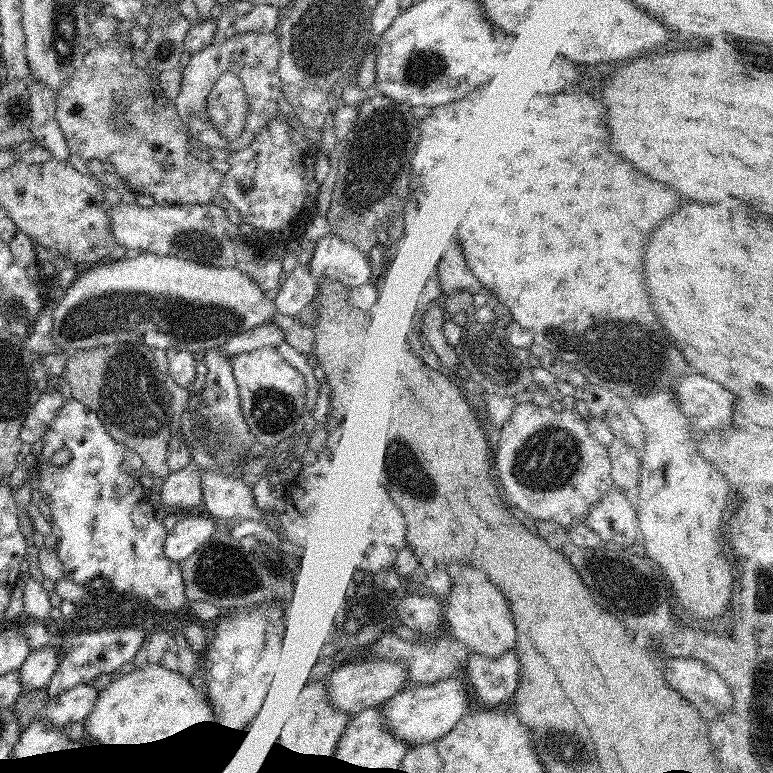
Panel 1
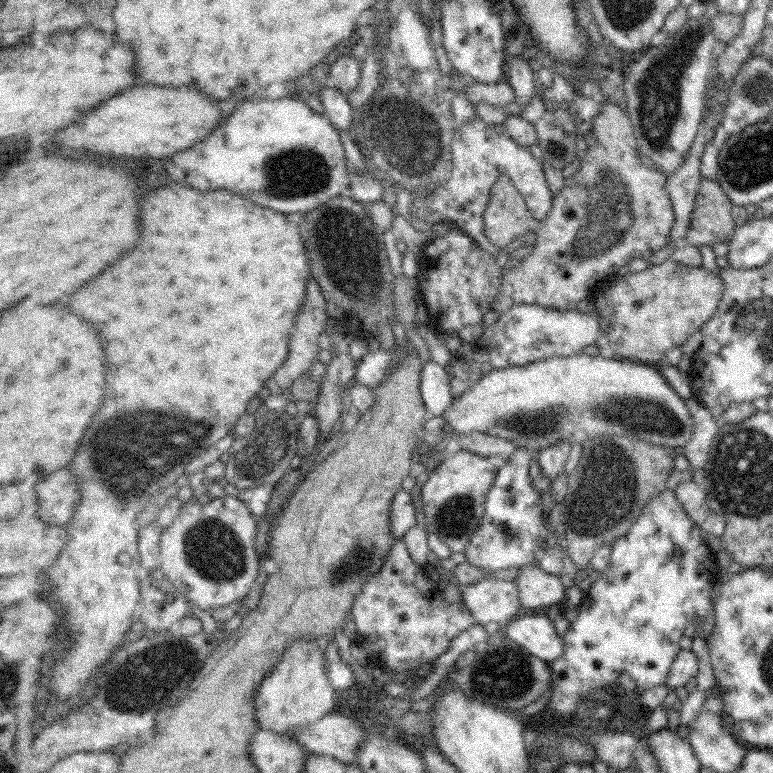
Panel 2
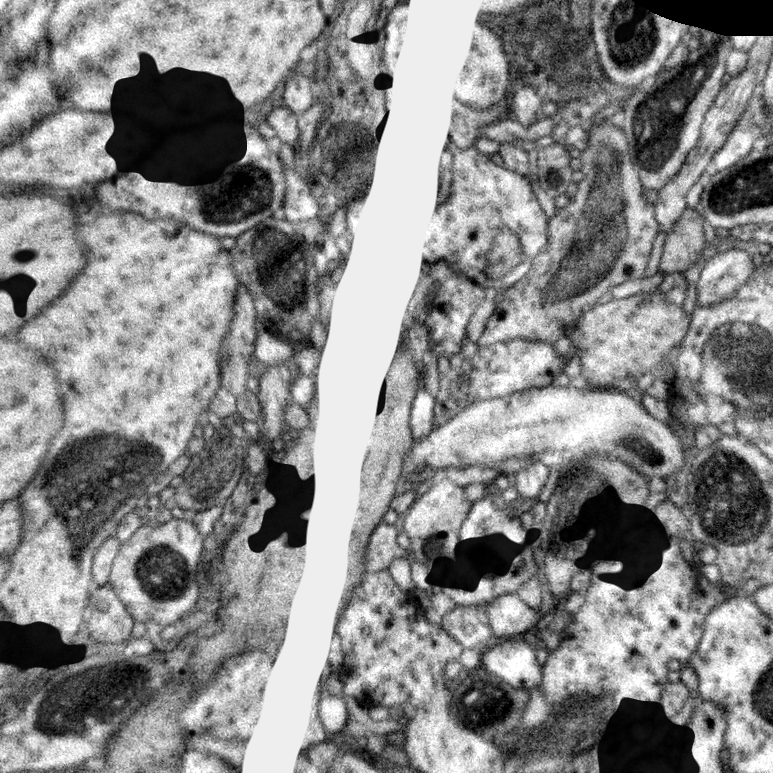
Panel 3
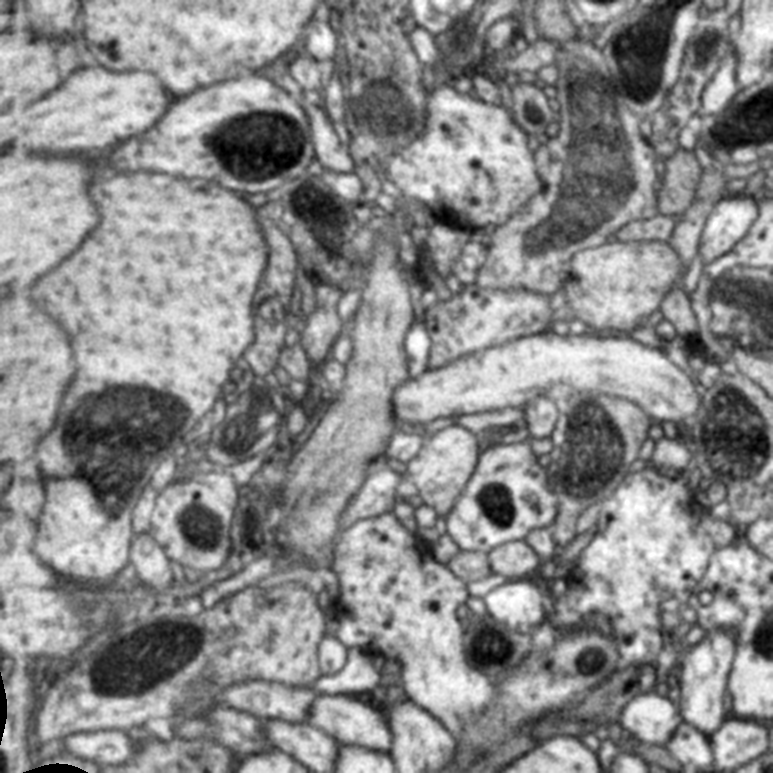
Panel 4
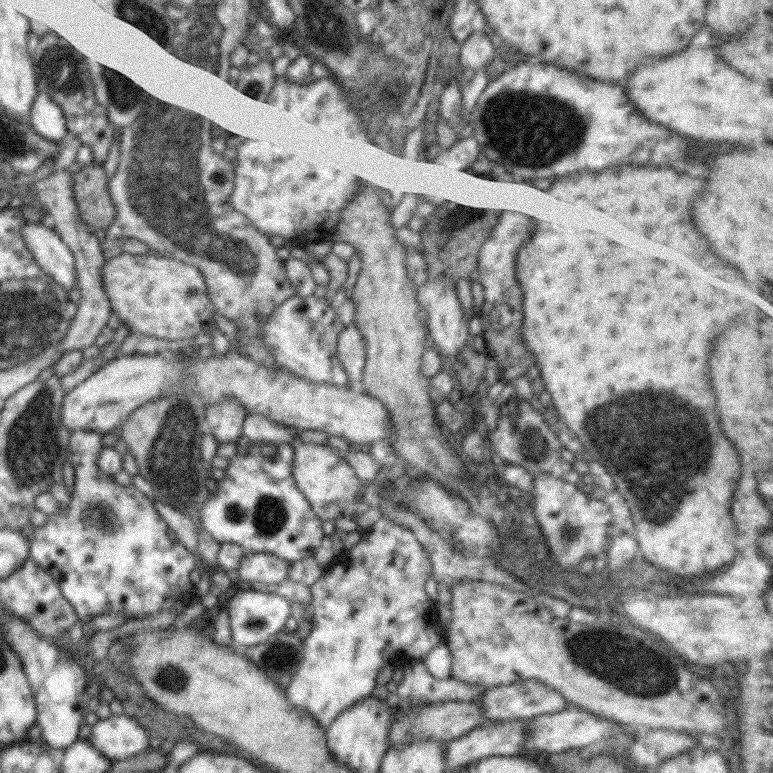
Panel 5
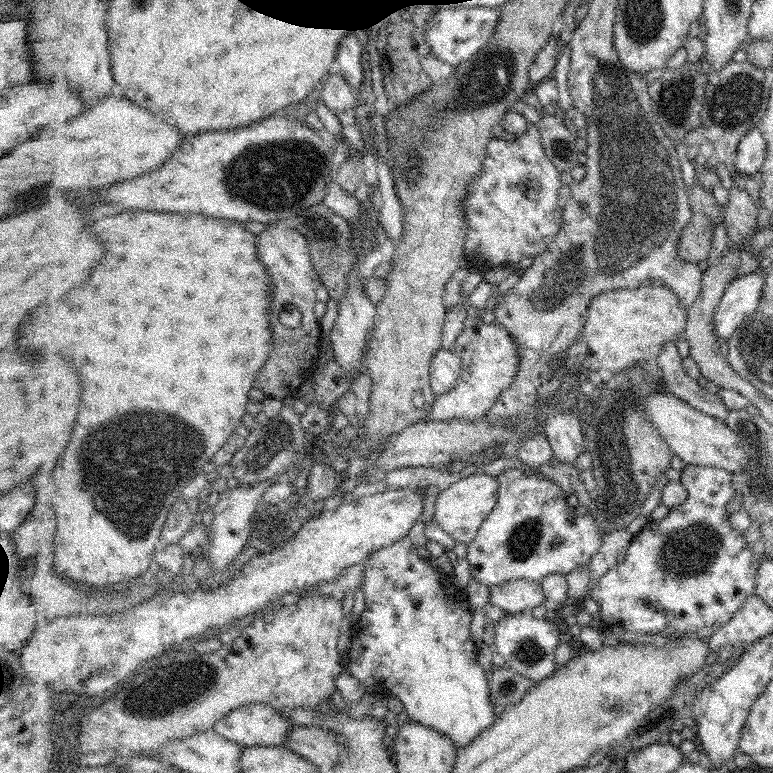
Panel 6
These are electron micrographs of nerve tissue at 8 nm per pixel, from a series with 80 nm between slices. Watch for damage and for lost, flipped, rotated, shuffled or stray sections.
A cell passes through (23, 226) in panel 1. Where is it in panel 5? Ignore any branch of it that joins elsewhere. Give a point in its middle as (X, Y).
(157, 296)

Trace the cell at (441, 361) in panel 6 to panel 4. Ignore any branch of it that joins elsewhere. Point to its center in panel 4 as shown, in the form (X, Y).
(416, 344)

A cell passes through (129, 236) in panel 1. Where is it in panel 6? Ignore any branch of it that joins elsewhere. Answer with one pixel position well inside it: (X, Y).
(488, 359)

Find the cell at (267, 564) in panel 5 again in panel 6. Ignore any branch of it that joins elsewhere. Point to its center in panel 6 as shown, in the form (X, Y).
(514, 596)

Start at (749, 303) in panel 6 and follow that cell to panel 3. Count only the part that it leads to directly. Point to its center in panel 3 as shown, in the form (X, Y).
(723, 273)

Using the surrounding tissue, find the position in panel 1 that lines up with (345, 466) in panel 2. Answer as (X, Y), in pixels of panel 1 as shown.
(417, 373)

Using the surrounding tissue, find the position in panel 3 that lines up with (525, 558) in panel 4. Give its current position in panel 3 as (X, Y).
(514, 613)

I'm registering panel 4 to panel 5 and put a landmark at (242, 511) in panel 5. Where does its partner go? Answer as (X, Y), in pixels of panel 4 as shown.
(524, 497)

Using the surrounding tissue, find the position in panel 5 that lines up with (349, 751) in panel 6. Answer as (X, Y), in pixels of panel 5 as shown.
(438, 721)

